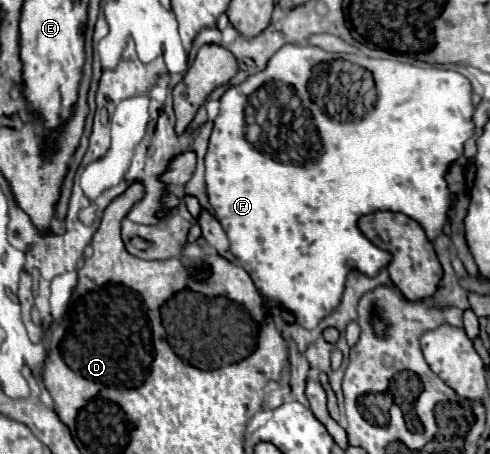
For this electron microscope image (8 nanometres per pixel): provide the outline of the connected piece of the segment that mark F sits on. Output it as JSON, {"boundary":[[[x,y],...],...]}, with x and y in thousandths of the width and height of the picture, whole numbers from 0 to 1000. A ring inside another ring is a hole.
{"boundary":[[[600,95],[600,99],[580,99],[576,112],[567,112],[576,126],[559,126],[559,134],[547,139],[547,148],[522,165],[510,165],[498,183],[469,192],[453,218],[449,218],[449,249],[437,262],[437,284],[429,297],[429,319],[424,319],[424,337],[420,337],[420,421],[424,421],[424,438],[429,452],[441,469],[441,482],[453,491],[465,526],[469,526],[469,553],[486,566],[486,579],[510,601],[518,628],[527,632],[527,641],[535,645],[535,654],[543,654],[555,672],[576,672],[584,681],[592,681],[608,711],[624,725],[641,725],[669,689],[678,689],[686,681],[686,672],[694,667],[698,641],[702,641],[702,619],[710,606],[710,593],[731,593],[743,606],[759,610],[767,606],[780,588],[788,588],[796,579],[796,557],[767,544],[755,526],[743,522],[743,513],[731,504],[731,482],[739,474],[763,469],[763,465],[816,465],[829,469],[833,478],[845,478],[861,504],[869,509],[873,526],[890,526],[902,513],[910,474],[914,474],[914,403],[906,394],[914,368],[947,337],[947,311],[955,302],[963,302],[967,275],[963,275],[963,249],[967,249],[967,231],[963,231],[963,192],[959,178],[918,152],[894,152],[894,148],[878,148],[878,152],[857,152],[845,148],[837,139],[816,139],[816,134],[792,134],[792,130],[755,130],[743,121],[678,121],[657,112],[653,104],[637,104],[624,95]],[[669,134],[669,249],[657,244],[637,218],[633,218],[633,200],[629,200],[629,183],[637,170],[637,148],[645,148],[649,139]],[[543,178],[576,178],[596,187],[604,196],[604,209],[612,214],[620,236],[608,236],[600,244],[592,244],[592,253],[563,253],[567,240],[563,236],[531,236],[527,214],[522,214],[522,196],[531,192],[531,183]],[[624,306],[641,311],[641,355],[633,350],[616,350],[608,359],[600,359],[592,341],[592,328],[608,328],[608,315],[624,319]]]}

